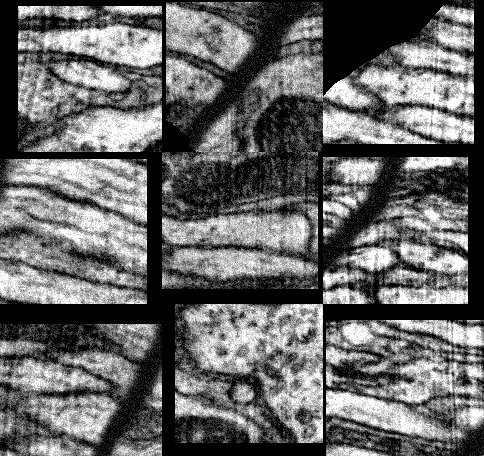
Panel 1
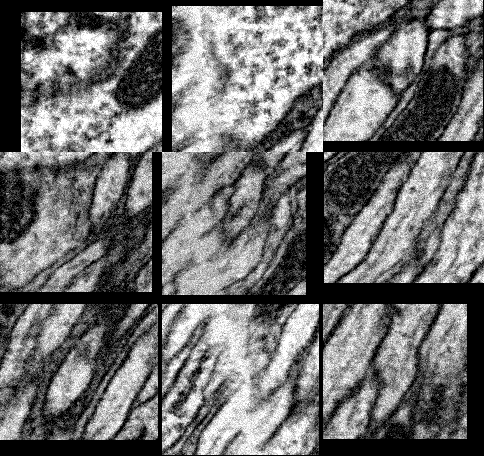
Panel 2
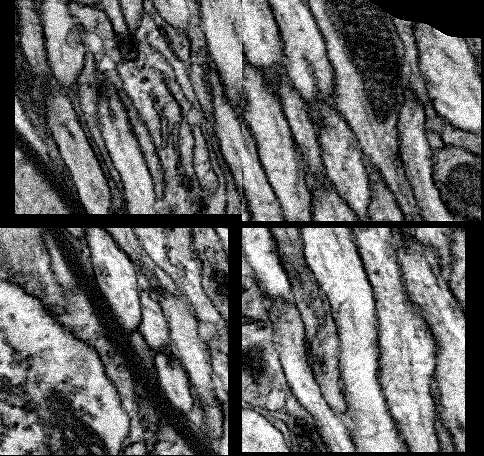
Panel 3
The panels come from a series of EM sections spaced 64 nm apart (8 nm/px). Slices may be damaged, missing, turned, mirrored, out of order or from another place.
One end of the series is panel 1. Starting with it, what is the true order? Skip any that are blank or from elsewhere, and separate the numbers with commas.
1, 2, 3

